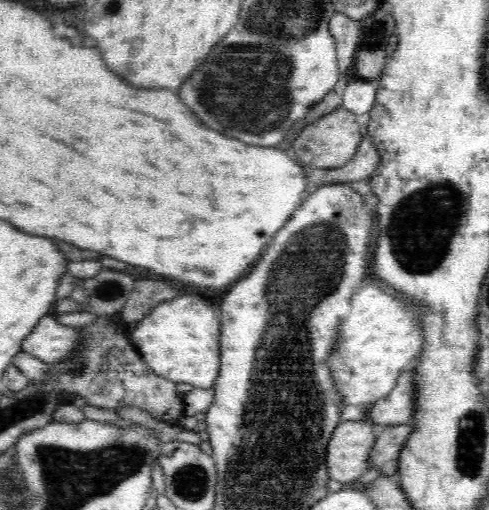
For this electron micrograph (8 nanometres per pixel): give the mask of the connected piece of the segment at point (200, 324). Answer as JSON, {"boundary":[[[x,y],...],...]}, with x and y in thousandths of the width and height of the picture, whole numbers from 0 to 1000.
{"boundary":[[[378,571],[346,590],[327,592],[270,649],[268,676],[309,727],[360,753],[434,763],[448,739],[450,624],[417,580]]]}

